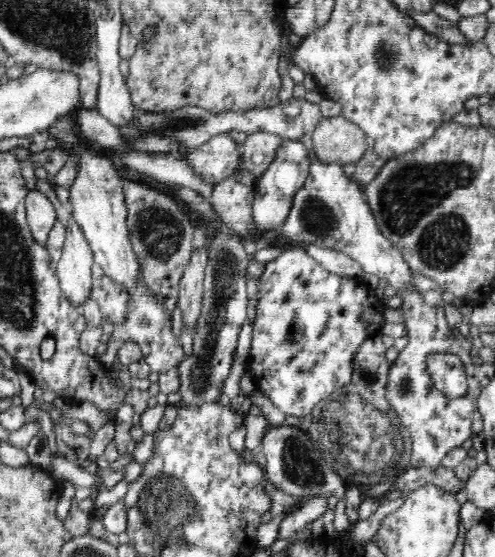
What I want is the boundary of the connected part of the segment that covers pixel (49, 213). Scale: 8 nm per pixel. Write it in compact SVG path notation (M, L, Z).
M39 190L26 193L26 218L39 245L47 247L47 235L56 221L55 209L47 196Z

